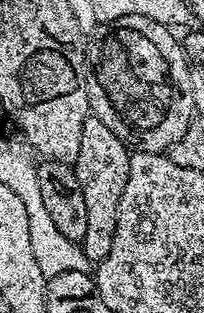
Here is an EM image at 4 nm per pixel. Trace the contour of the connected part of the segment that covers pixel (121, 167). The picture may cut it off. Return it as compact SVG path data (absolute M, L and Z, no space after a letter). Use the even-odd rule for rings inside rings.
M93 114L86 117L84 130L80 133L80 154L74 160L74 173L80 178L80 190L84 193L84 207L88 209L88 231L82 239L82 252L91 262L97 262L108 258L108 250L112 250L112 238L116 234L116 218L120 210L120 194L124 194L124 182L128 182L128 166L130 165L131 149L100 118Z

